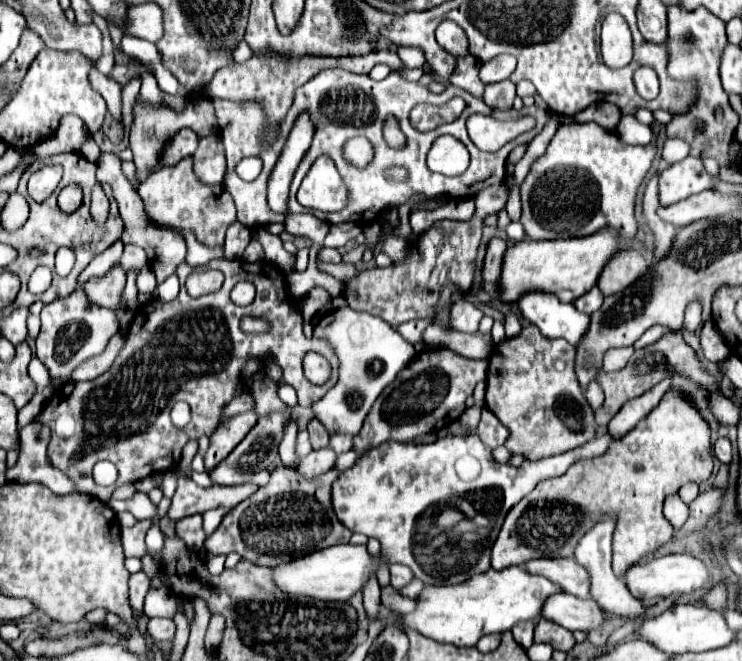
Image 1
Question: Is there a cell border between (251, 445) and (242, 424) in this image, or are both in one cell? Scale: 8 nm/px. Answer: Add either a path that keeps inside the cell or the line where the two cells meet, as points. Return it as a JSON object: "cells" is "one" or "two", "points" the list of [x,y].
{"cells":"two","points":[[208,472],[217,463],[221,463],[223,459],[226,459],[229,453],[232,453],[233,449],[251,432],[251,429],[257,424],[258,416]]}

